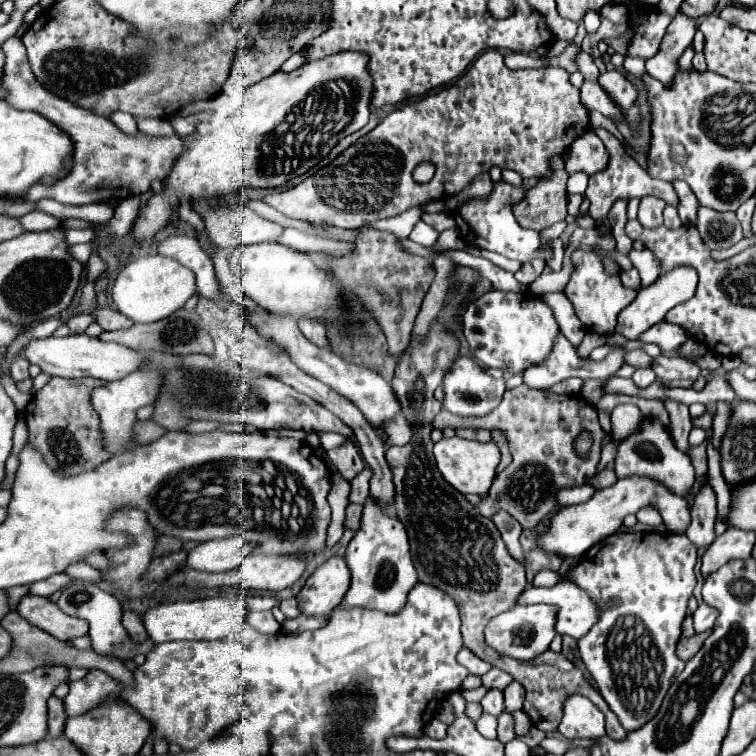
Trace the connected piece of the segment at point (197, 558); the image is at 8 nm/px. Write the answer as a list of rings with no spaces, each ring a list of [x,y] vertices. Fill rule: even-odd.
[[[226,537],[214,539],[206,543],[198,543],[186,559],[188,569],[206,571],[206,573],[220,573],[230,571],[242,563],[246,555],[252,553],[252,543],[244,541],[244,537]]]

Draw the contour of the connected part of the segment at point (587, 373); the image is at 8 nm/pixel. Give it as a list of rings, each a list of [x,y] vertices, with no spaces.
[[[560,333],[556,335],[556,343],[548,355],[548,359],[544,359],[544,363],[538,363],[538,365],[532,365],[526,369],[524,373],[524,383],[532,389],[548,389],[564,379],[570,379],[570,377],[580,377],[580,379],[606,379],[606,377],[612,377],[622,365],[624,365],[624,355],[626,351],[624,349],[614,349],[608,353],[606,359],[602,361],[584,361],[578,357],[576,353],[576,347],[572,343],[568,343],[568,339]]]

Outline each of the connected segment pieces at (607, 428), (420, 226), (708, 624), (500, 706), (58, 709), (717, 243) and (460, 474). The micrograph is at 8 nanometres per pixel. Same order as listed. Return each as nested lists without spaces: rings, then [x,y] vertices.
[[[600,410],[598,411],[598,419],[602,429],[607,433],[607,436],[603,441],[603,446],[605,446],[612,440],[610,414],[607,411]]]
[[[418,221],[416,227],[414,227],[412,233],[410,233],[410,241],[420,243],[420,245],[424,245],[424,247],[432,247],[432,245],[436,243],[439,235],[440,234],[436,233],[430,225],[426,225],[424,221]]]
[[[702,603],[702,605],[694,611],[694,631],[696,631],[696,633],[704,633],[704,631],[712,629],[716,617],[718,617],[716,609],[710,609],[708,605]]]
[[[492,689],[492,691],[488,691],[486,693],[486,697],[482,699],[482,707],[484,707],[484,711],[486,713],[492,713],[492,715],[500,715],[500,713],[504,713],[504,695],[502,695],[502,691],[500,689]]]
[[[58,697],[48,699],[48,735],[50,737],[60,737],[64,731],[66,723],[66,711],[64,711],[64,701]]]
[[[706,207],[698,209],[698,231],[710,249],[728,249],[742,239],[736,213],[718,213]]]
[[[450,437],[442,439],[434,445],[434,457],[438,463],[440,473],[444,479],[456,487],[460,493],[476,493],[476,495],[486,495],[492,479],[496,477],[496,467],[500,463],[500,449],[494,439],[482,443],[482,441],[470,441],[470,439],[460,439],[460,437]]]

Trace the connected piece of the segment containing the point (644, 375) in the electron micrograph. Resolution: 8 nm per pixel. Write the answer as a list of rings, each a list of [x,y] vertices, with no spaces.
[[[636,369],[636,373],[632,375],[632,379],[636,381],[638,387],[648,387],[656,379],[656,375],[654,375],[652,369]]]

